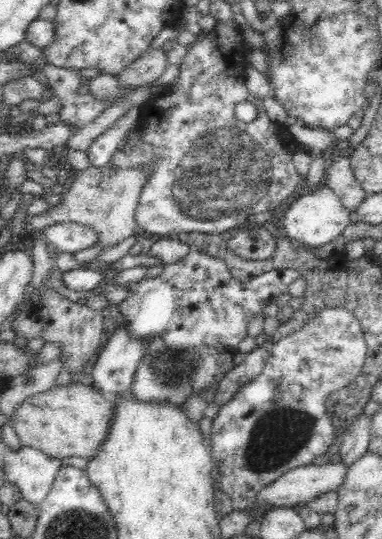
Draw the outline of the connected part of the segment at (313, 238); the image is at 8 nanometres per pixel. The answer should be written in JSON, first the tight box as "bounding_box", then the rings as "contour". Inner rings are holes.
{"bounding_box":[280,187,351,248],"contour":[[[318,187],[308,194],[298,192],[297,199],[291,203],[284,216],[280,218],[286,238],[308,248],[310,246],[320,247],[335,240],[351,222],[349,210],[342,206],[338,197],[327,187]]]}

